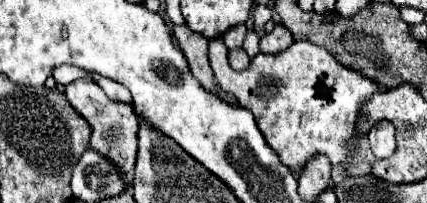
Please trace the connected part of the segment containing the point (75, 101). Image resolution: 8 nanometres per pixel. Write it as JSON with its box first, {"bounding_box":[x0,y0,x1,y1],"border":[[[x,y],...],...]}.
{"bounding_box":[66,78,138,182],"border":[[[78,78],[66,84],[66,98],[70,100],[72,108],[88,120],[92,126],[92,138],[90,138],[90,148],[100,152],[102,156],[110,158],[124,174],[126,180],[132,182],[134,176],[134,162],[136,162],[136,150],[138,150],[138,116],[132,108],[132,104],[124,102],[114,102],[110,100],[98,84],[90,78]]]}

